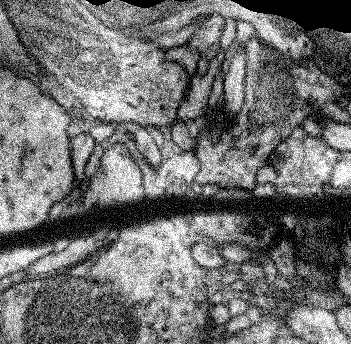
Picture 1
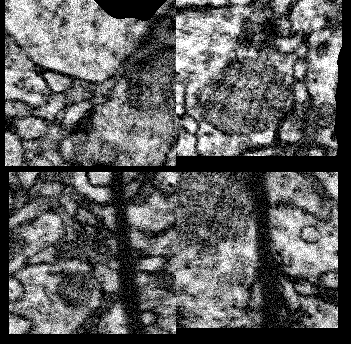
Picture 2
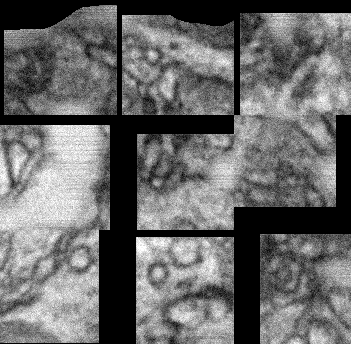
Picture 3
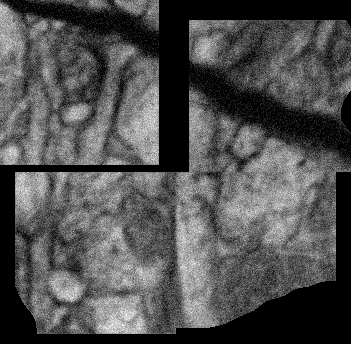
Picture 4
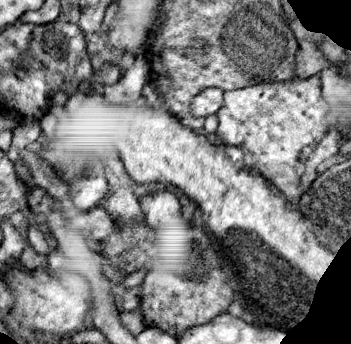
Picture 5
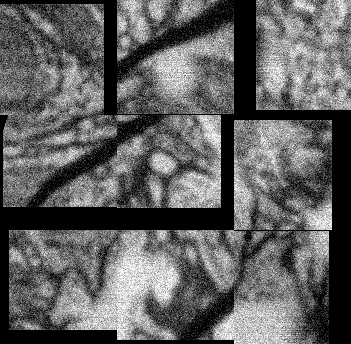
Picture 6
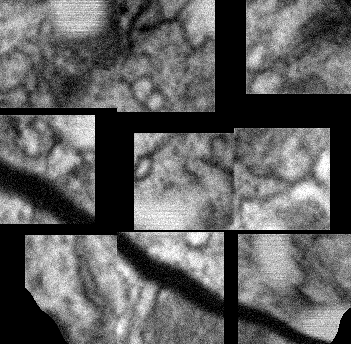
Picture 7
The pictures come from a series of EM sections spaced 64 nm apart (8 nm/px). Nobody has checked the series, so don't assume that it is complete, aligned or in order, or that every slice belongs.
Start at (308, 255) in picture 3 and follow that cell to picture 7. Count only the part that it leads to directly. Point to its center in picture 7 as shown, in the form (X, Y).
(269, 84)

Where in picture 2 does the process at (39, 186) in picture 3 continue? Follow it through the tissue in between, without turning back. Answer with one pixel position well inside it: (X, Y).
(274, 183)

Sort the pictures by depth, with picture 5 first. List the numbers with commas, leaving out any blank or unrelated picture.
5, 4, 6, 2, 7, 1, 3

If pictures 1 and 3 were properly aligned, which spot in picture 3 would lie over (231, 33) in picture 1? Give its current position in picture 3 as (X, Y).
(154, 56)

